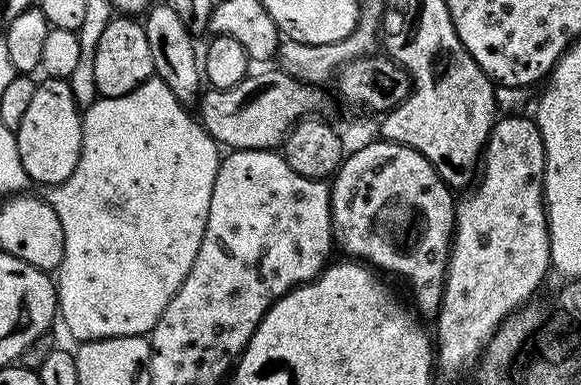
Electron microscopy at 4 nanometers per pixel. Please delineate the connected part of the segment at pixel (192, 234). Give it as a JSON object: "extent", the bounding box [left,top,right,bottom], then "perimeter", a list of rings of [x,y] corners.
{"extent":[49,75,221,342],"perimeter":[[[154,75],[129,90],[129,94],[96,99],[82,113],[81,158],[77,158],[77,170],[73,170],[73,174],[69,174],[63,184],[54,185],[52,192],[55,193],[49,196],[51,209],[57,214],[61,230],[65,234],[65,254],[57,269],[57,316],[60,321],[63,319],[68,334],[75,342],[147,336],[157,326],[161,314],[165,314],[165,306],[169,306],[173,294],[177,294],[189,270],[193,270],[193,258],[197,258],[197,250],[201,250],[201,238],[205,234],[205,222],[209,218],[209,198],[213,198],[213,182],[217,178],[221,148],[198,119],[187,112],[190,111],[176,98],[173,90],[169,90],[169,86],[165,86],[165,82]]]}

